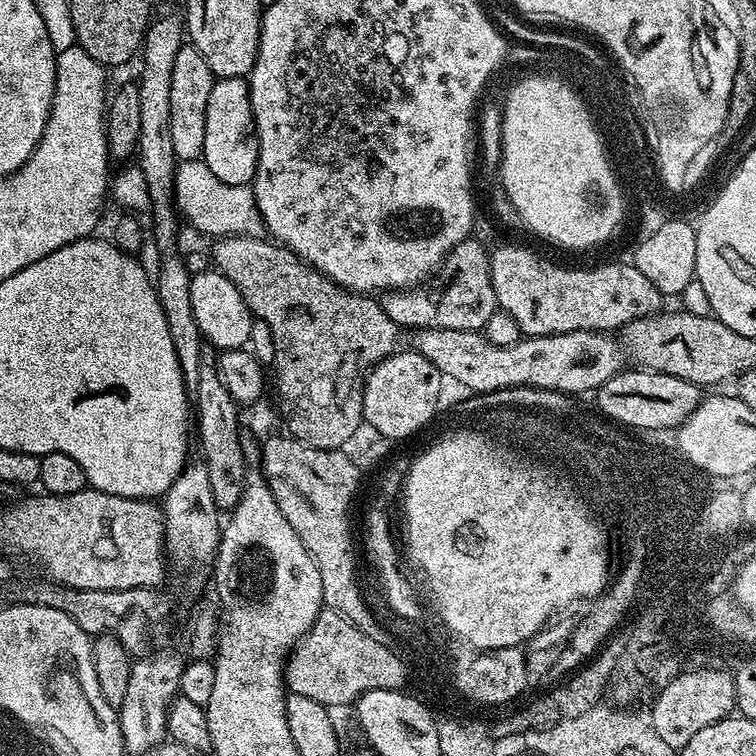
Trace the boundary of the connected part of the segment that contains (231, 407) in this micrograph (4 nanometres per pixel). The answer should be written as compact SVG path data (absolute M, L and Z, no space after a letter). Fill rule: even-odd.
M208 350L202 354L204 364L200 367L198 390L194 394L194 428L195 431L196 428L200 431L199 455L206 466L206 474L210 474L210 490L214 490L214 502L221 510L231 510L235 508L242 494L249 466L242 458L242 422L239 422L241 409L233 400L230 390L226 390L212 355Z

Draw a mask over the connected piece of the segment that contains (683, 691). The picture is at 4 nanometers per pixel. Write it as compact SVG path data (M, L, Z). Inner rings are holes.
M718 669L699 672L699 675L680 672L657 694L652 704L655 739L673 750L682 749L698 730L731 717L736 711L736 681L728 675L719 674Z

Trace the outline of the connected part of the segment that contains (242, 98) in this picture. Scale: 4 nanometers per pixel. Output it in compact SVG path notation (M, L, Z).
M221 76L213 83L210 102L206 102L206 142L202 159L206 166L210 166L214 178L230 186L251 185L256 176L258 138L245 77Z

